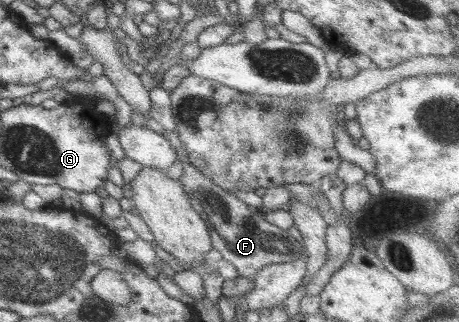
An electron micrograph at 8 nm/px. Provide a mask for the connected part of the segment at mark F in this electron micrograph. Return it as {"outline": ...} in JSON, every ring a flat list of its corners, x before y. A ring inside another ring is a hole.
{"outline":[[185,162,181,169,177,181,182,185,190,207,194,208,209,229,210,246,222,256,222,261,228,262,236,269,238,277,250,280,264,266,287,264,290,260,300,258,300,244,286,231,268,224,262,218,262,211,253,210,232,193,216,186,189,162]]}

